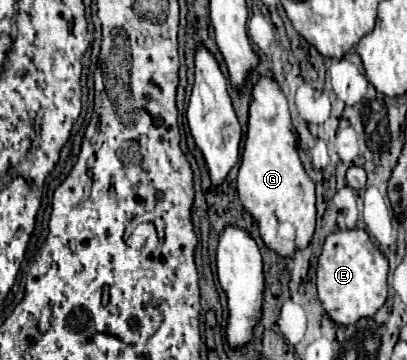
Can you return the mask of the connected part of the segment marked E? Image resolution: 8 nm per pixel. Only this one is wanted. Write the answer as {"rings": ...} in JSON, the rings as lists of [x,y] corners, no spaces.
{"rings":[[[336,230],[324,242],[318,258],[318,298],[326,314],[342,326],[356,324],[362,318],[370,318],[388,297],[388,260],[370,242],[370,236],[360,230]]]}

